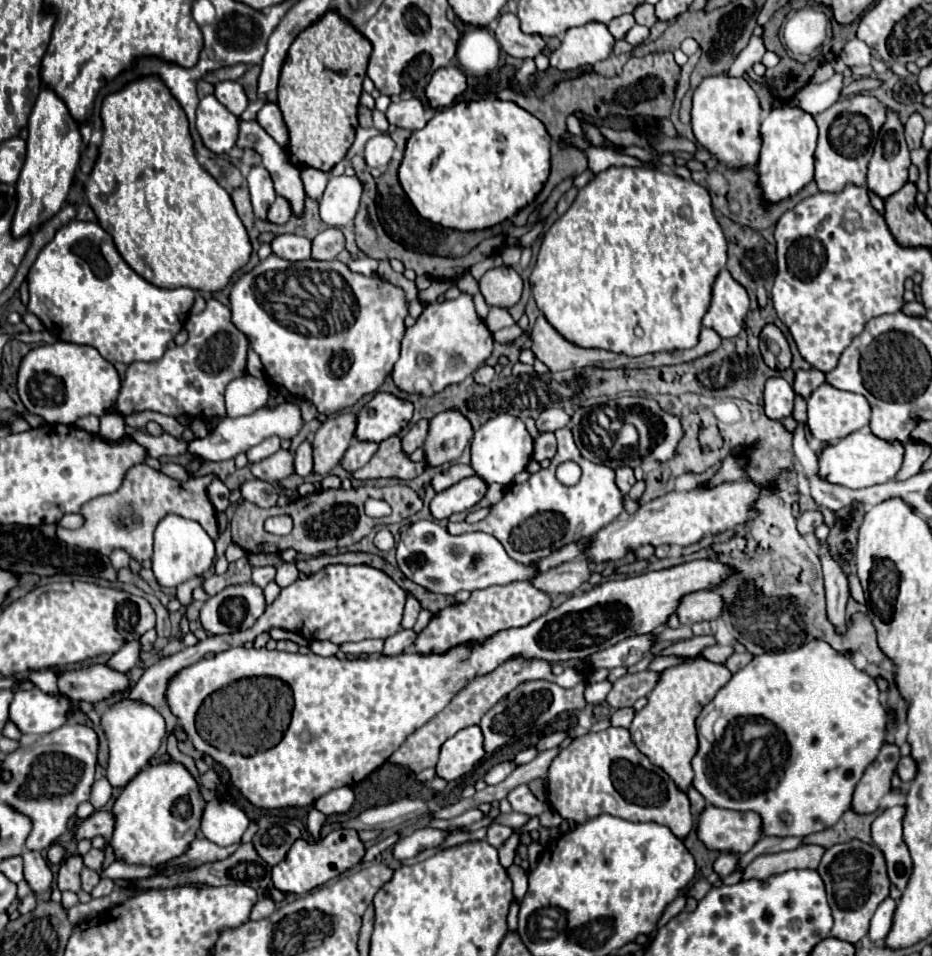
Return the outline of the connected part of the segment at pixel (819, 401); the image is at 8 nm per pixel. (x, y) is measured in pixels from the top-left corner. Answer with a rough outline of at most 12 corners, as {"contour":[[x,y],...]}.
{"contour":[[827,382],[807,400],[813,438],[837,442],[869,424],[865,396]]}

